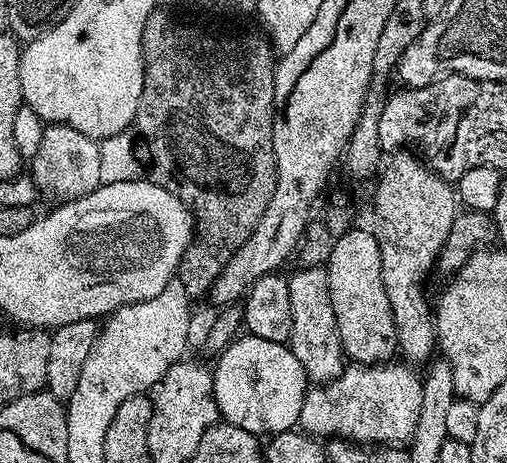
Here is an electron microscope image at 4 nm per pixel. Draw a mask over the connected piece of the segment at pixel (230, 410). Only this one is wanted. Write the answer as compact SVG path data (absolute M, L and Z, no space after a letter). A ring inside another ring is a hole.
M249 332L234 338L213 363L214 399L218 405L221 421L228 426L244 428L244 432L255 436L273 436L295 429L300 420L300 408L304 408L308 379L300 360L290 351L289 345L272 340L260 340Z

